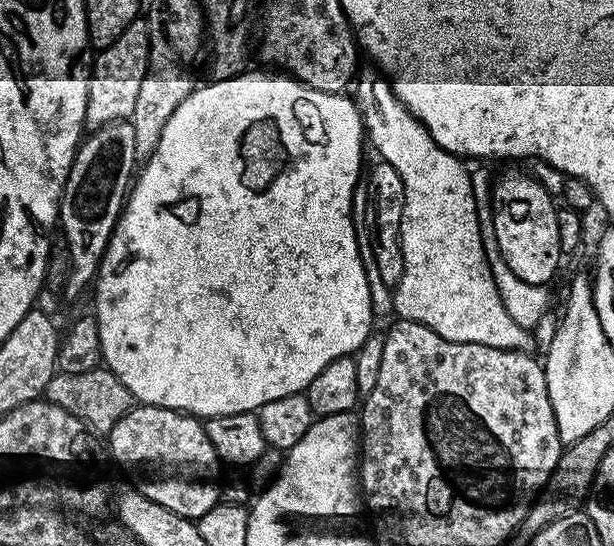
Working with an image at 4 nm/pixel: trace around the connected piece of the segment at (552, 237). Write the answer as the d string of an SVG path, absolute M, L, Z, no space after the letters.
M509 172L506 176L499 175L492 185L492 210L494 220L495 238L498 239L499 250L507 266L511 268L516 277L523 282L548 285L548 280L557 272L561 264L563 253L559 246L559 222L557 214L559 211L554 197L549 196L548 191L541 185L532 174L520 176L517 172Z

